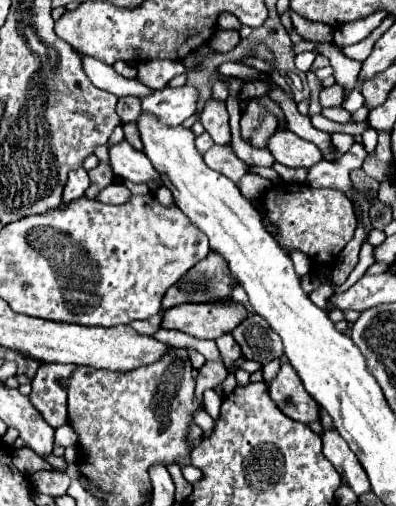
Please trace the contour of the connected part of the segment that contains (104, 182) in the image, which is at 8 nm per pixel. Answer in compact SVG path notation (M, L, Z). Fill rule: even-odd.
M98 163L98 167L88 171L88 177L90 177L90 187L86 191L88 199L90 197L94 199L104 187L108 187L114 181L114 175L112 175L112 169L108 167L108 163Z

